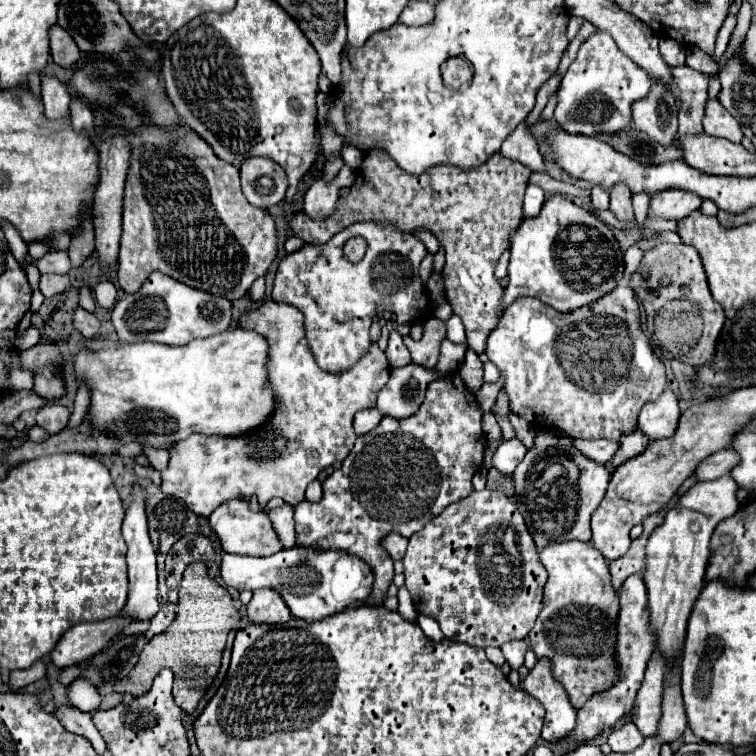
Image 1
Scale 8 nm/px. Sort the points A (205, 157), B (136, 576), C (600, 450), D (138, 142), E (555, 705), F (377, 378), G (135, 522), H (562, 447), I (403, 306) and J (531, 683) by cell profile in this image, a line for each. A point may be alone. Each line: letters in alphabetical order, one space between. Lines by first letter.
A D
B G
C
E J
F
H
I

